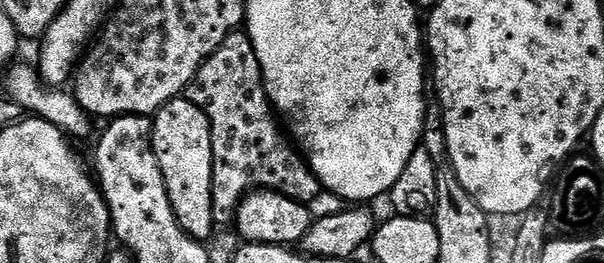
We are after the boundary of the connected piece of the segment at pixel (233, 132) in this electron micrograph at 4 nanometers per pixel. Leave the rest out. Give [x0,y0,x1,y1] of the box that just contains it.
[186,32,322,227]

